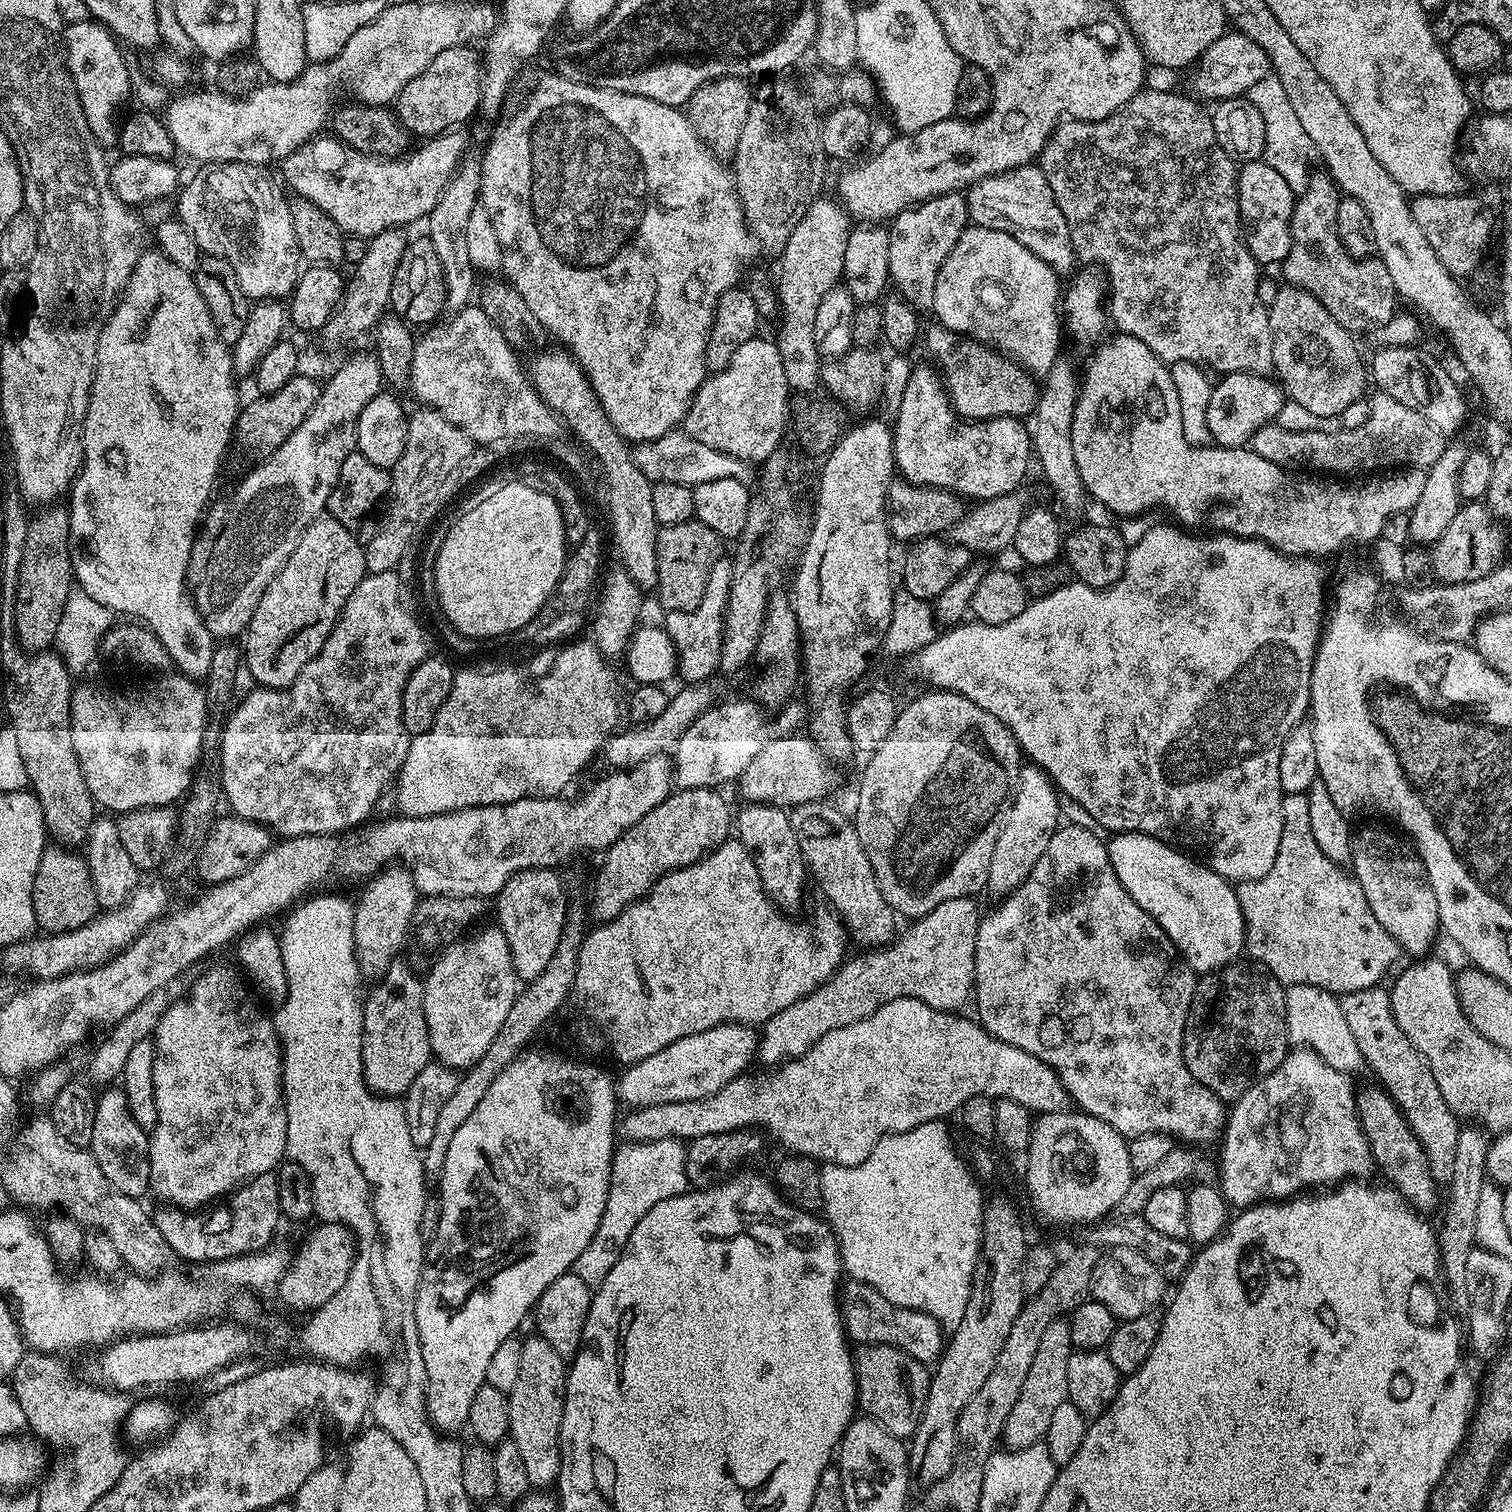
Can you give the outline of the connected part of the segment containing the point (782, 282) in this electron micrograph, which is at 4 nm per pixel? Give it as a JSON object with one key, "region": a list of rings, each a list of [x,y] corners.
{"region":[[[817,198],[806,210],[802,222],[794,226],[790,242],[778,257],[780,280],[778,278],[780,337],[774,343],[782,358],[782,370],[786,370],[789,389],[797,393],[812,394],[821,387],[820,366],[822,357],[814,342],[814,318],[822,298],[841,283],[846,262],[846,242],[854,224],[843,203],[835,199]]]}

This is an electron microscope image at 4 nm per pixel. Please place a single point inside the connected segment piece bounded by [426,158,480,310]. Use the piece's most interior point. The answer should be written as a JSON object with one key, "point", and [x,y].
{"point":[447,223]}

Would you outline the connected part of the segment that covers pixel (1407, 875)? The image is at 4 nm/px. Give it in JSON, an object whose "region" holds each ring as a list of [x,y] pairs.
{"region":[[[1364,828],[1352,838],[1351,875],[1355,876],[1374,918],[1398,942],[1405,953],[1412,958],[1424,958],[1429,955],[1436,935],[1442,929],[1438,918],[1438,898],[1428,885],[1428,875],[1424,862],[1407,843],[1403,844],[1392,832],[1383,832],[1380,828]]]}

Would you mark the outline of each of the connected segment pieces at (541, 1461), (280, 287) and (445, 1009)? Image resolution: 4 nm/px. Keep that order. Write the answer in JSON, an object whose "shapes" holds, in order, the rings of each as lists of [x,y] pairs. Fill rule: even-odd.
{"shapes":[[[[532,1334],[529,1340],[522,1343],[522,1363],[518,1369],[518,1382],[514,1382],[511,1392],[508,1393],[508,1436],[518,1446],[522,1454],[522,1463],[526,1465],[526,1478],[529,1485],[536,1490],[544,1490],[555,1485],[560,1479],[560,1427],[564,1413],[564,1387],[568,1381],[568,1368],[565,1357],[550,1346],[538,1334]]],[[[228,161],[221,164],[205,164],[199,170],[201,172],[185,188],[183,185],[179,189],[180,201],[177,204],[175,202],[174,208],[201,253],[223,256],[226,262],[230,262],[238,278],[238,286],[242,286],[242,294],[246,294],[249,301],[291,297],[302,271],[302,257],[298,238],[294,238],[294,222],[290,218],[289,197],[284,196],[285,189],[272,181],[272,176],[268,173],[271,171],[267,167],[258,164]]],[[[499,926],[491,927],[481,932],[473,931],[448,945],[437,955],[440,957],[433,962],[424,980],[424,1013],[432,1054],[439,1063],[453,1070],[472,1068],[478,1058],[490,1050],[490,1042],[494,1042],[498,1030],[502,1030],[502,1022],[506,1022],[506,1014],[510,1014],[510,1006],[514,1006],[518,995],[516,971],[510,958],[510,942],[506,942],[506,934],[502,934]]]]}

